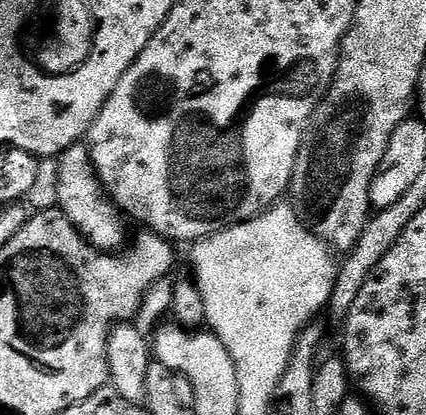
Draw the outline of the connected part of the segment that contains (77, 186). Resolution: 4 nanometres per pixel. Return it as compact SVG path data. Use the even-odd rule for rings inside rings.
M79 142L68 146L63 150L62 155L57 157L56 163L58 166L57 207L73 222L78 233L85 236L95 248L108 253L121 249L127 239L126 232L122 229L123 217L99 182L90 151L86 149L85 143Z

